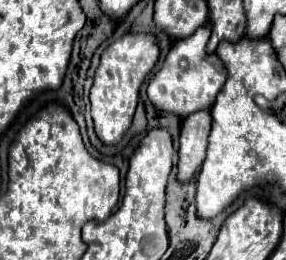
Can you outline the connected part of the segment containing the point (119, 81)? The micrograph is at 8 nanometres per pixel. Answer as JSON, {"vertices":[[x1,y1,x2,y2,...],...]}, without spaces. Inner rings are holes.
{"vertices":[[126,32,114,44,110,44,102,56,100,66,94,76,94,84,90,88,90,104,92,104,92,120,98,138,104,144,116,144,130,128,136,104,138,104,138,90,144,82,146,74,154,68,160,56,160,48,154,34,148,32]]}

